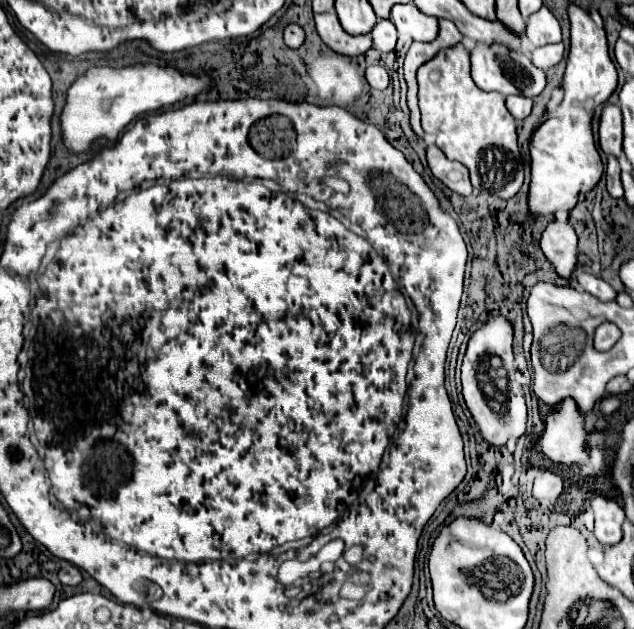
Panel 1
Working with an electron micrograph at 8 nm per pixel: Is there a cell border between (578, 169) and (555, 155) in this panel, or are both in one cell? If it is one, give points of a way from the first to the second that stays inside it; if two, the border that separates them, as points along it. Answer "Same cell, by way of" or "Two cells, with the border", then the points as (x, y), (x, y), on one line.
Same cell, by way of (566, 165)

